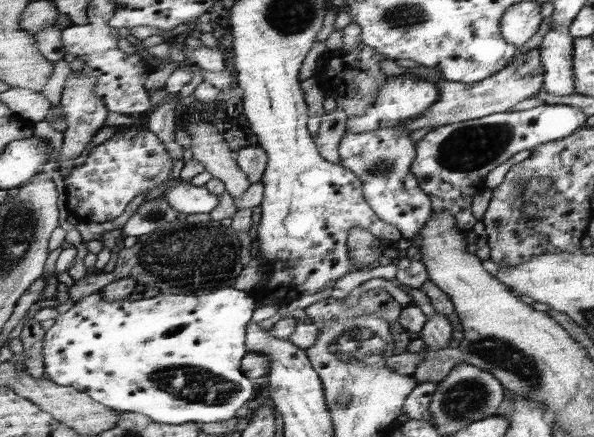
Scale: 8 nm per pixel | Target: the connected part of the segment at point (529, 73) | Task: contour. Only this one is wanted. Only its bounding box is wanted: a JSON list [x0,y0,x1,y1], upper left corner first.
[399,48,545,134]

